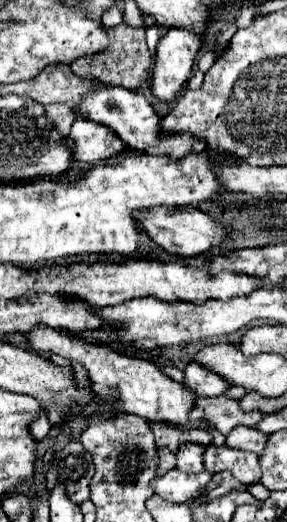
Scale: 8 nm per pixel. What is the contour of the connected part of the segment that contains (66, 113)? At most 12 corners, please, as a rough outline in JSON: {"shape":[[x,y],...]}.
{"shape":[[49,104],[47,116],[67,136],[77,114],[67,104]]}

